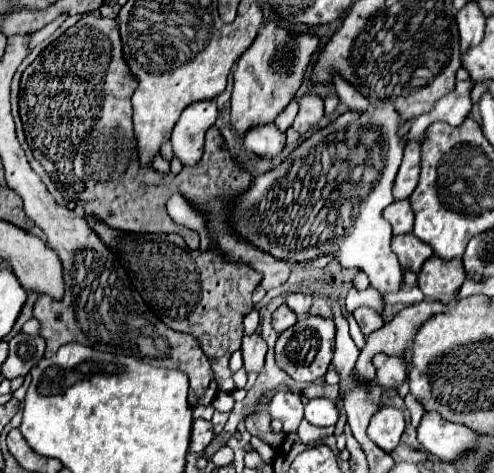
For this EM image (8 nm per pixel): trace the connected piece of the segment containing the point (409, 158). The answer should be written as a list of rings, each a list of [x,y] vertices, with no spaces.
[[[421,138],[417,141],[409,141],[404,148],[402,163],[398,170],[399,173],[397,173],[395,183],[393,183],[393,197],[395,197],[395,201],[407,199],[418,183],[422,142]]]

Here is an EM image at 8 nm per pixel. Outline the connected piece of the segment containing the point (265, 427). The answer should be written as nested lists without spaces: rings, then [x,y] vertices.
[[[253,413],[253,415],[246,417],[244,422],[247,431],[251,435],[255,435],[255,437],[259,437],[261,441],[269,443],[271,447],[279,447],[279,443],[283,441],[283,433],[275,435],[275,433],[271,431],[271,427],[269,427],[271,419],[269,419],[269,415],[265,415],[265,413]]]

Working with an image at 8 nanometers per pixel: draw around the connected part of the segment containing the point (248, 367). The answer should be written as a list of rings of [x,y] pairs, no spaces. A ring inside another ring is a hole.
[[[259,333],[245,335],[243,345],[241,345],[243,361],[245,361],[245,371],[247,373],[261,373],[263,363],[265,363],[265,353],[267,353],[267,343]]]

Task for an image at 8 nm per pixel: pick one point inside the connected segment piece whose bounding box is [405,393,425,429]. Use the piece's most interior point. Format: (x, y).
(413, 405)

